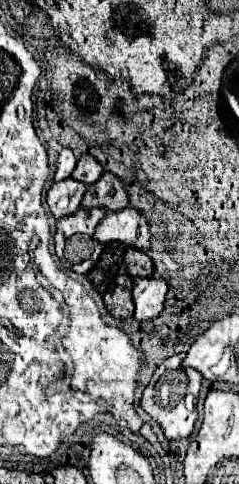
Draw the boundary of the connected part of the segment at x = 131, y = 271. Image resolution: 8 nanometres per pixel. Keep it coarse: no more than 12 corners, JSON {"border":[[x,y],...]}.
{"border":[[125,251],[129,277],[151,277],[153,261],[147,253]]}

